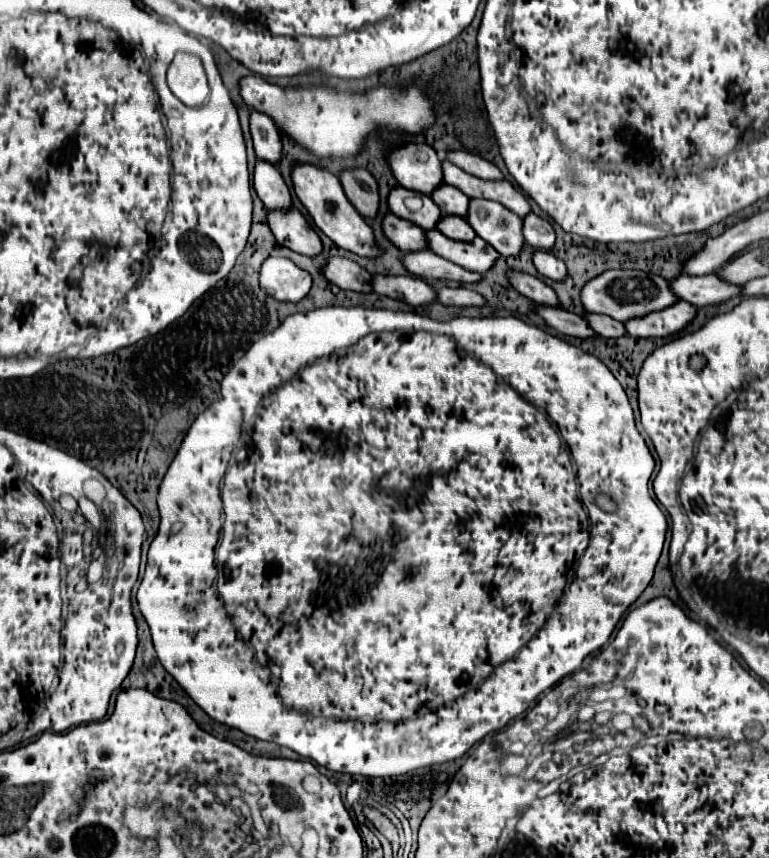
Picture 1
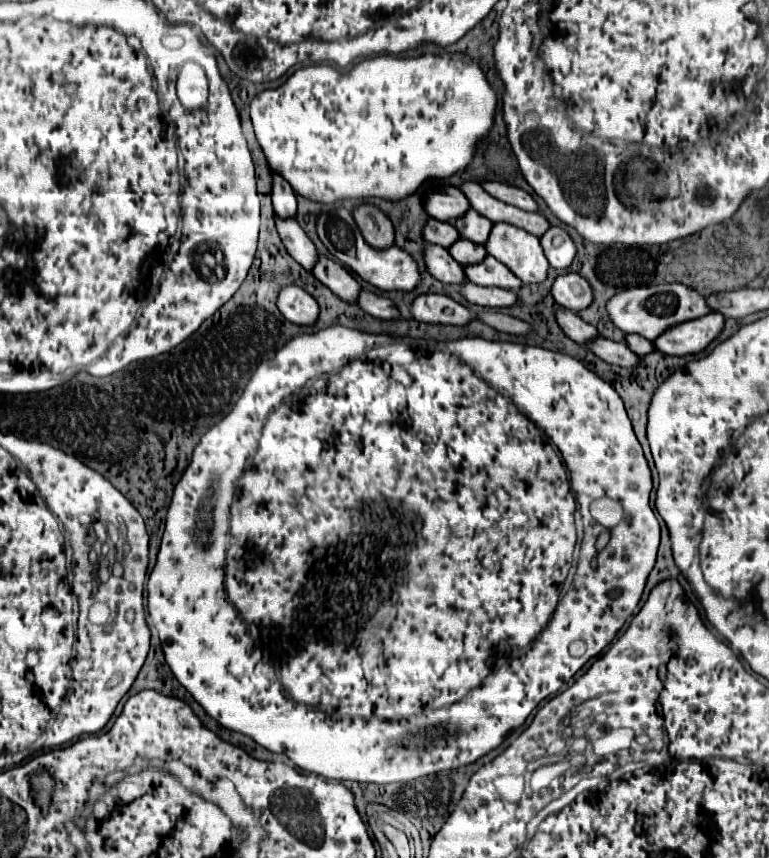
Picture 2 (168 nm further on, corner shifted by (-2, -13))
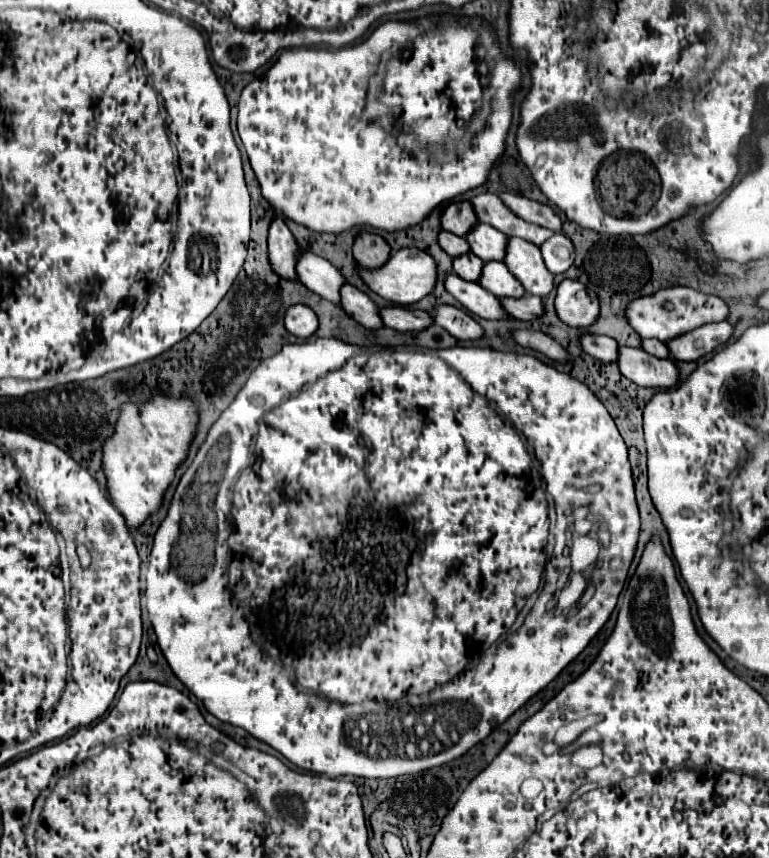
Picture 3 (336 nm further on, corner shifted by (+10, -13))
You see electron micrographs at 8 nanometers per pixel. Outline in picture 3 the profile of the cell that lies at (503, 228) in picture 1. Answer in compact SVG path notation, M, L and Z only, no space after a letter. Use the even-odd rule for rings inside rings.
M513 236L507 238L503 262L509 272L525 286L525 292L545 296L553 290L553 274L549 274L545 268L541 252L535 244Z

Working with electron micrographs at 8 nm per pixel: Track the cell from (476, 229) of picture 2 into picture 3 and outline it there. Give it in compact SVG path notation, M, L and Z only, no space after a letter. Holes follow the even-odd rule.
M479 222L469 230L465 240L469 242L471 252L485 262L501 260L501 254L505 254L505 234L493 226Z

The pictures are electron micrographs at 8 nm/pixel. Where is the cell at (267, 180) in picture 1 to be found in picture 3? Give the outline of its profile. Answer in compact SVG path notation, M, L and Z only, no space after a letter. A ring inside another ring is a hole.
M301 250L295 258L295 270L297 270L299 280L309 290L323 296L325 300L339 304L339 288L345 282L345 278L341 276L337 268L333 268L331 262L327 262L325 258L313 252Z

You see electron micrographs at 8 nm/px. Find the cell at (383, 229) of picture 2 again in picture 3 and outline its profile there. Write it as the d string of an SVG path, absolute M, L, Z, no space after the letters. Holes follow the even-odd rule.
M361 232L355 236L353 242L353 258L363 268L377 268L383 266L389 258L389 244L379 236L371 232Z

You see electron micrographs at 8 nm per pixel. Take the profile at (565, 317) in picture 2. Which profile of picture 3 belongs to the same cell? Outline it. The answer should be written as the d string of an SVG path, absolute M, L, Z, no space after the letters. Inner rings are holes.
M583 334L583 336L579 336L579 346L591 358L597 358L601 362L615 362L617 342L613 342L613 338L609 338L609 336Z

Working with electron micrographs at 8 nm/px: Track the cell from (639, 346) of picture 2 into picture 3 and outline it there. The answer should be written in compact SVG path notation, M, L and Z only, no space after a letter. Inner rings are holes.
M641 340L641 348L657 358L669 358L669 350L665 348L665 344L661 340Z

